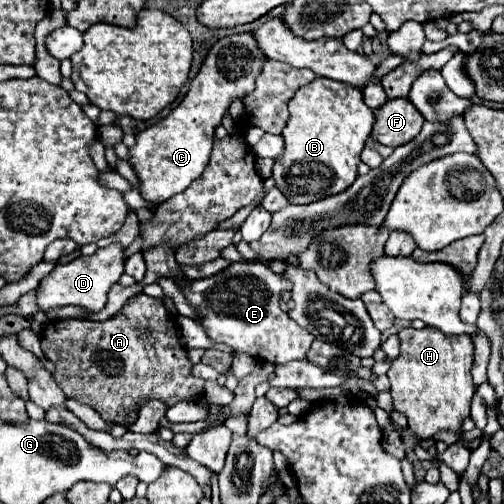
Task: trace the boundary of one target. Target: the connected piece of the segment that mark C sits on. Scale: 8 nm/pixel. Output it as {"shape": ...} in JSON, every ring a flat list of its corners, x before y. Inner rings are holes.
{"shape":[[248,33,230,35,214,43,206,55,198,75,190,83,190,91,164,119,146,127,136,135,136,145,128,149,128,163,140,179,140,195,154,211,172,195,182,193,194,179,198,179,208,165,214,129,236,97,244,97,254,89,256,75,262,69,264,53]]}

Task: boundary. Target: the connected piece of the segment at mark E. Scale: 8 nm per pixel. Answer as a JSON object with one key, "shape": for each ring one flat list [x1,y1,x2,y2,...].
{"shape":[[250,261,232,263,228,269,224,269,218,275,212,275,208,279,200,279,200,281,192,281,186,285,178,283,178,287,184,291,186,299,200,311,202,327,206,329,208,337,214,339,216,343,226,343,240,353,248,353,248,355,268,361,272,365,288,363,294,359,306,359,306,353,314,341,314,335,310,331,306,331,304,327,300,327,296,321,292,321,288,317,288,313,284,313,280,309,280,303,278,303,280,291,292,289,292,283,288,283,288,279,284,279,282,275,272,273,262,263,250,263]]}

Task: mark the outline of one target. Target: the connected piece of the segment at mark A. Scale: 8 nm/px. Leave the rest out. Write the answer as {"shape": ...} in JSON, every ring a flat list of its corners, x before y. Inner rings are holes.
{"shape":[[144,293,132,297,122,311,102,323,62,319,48,323,40,335,42,351,56,363,54,379,66,397,90,405,106,423,130,427,138,419,138,407,158,399,166,407,178,401,196,401,204,395,204,379,192,375,188,351,180,345,178,325,160,299]]}

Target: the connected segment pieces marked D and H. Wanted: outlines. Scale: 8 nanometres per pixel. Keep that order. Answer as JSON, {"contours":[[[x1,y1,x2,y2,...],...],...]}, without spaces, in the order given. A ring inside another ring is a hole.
{"contours":[[[112,243,104,249,98,249,92,257,88,255,80,255,78,259,64,263,64,265,56,265,52,273,48,273,36,287,36,303,38,309,48,313,56,307,66,307,66,305,76,305,82,307,90,313,100,311,106,305,106,297,110,287,120,279,120,275,124,273,124,261,122,261,122,247,118,243]],[[406,327,398,333,398,337,400,337,400,357,388,369,394,409,406,415,408,427,420,439,430,439,434,433,442,429,458,431,462,419,470,415,470,401,474,395,470,375,474,357,472,337,444,335,434,327,424,329]]]}

